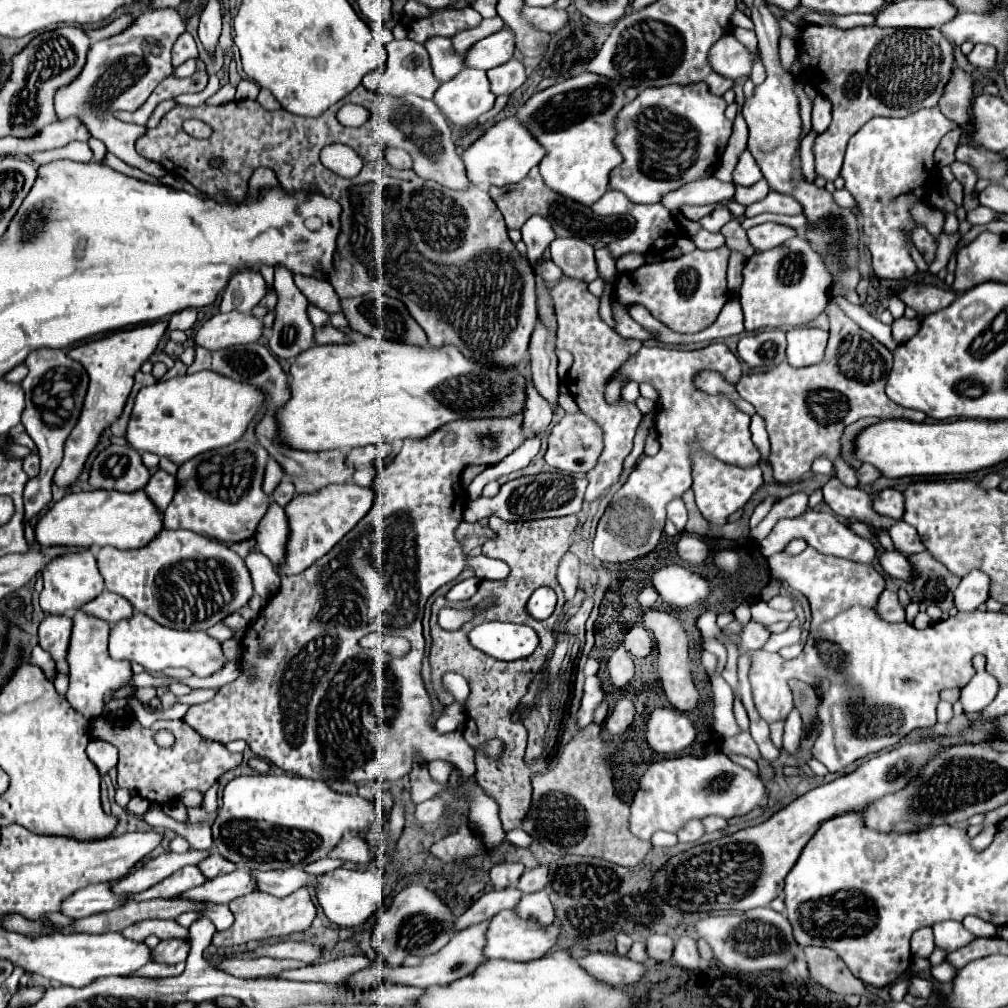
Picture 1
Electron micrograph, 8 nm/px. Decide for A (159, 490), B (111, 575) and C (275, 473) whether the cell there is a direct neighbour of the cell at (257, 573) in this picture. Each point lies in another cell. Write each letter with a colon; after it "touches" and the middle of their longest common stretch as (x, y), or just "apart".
A: apart
B: touches (249, 574)
C: apart

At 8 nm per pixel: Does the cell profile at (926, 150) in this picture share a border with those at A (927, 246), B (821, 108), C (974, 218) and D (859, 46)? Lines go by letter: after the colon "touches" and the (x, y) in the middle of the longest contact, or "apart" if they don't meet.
A: touches (912, 233)
B: apart
C: apart
D: touches (872, 118)

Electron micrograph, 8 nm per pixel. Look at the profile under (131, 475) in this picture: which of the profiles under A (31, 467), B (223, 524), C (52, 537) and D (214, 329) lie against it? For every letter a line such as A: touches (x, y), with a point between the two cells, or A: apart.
A: apart
B: apart
C: touches (118, 490)
D: apart

